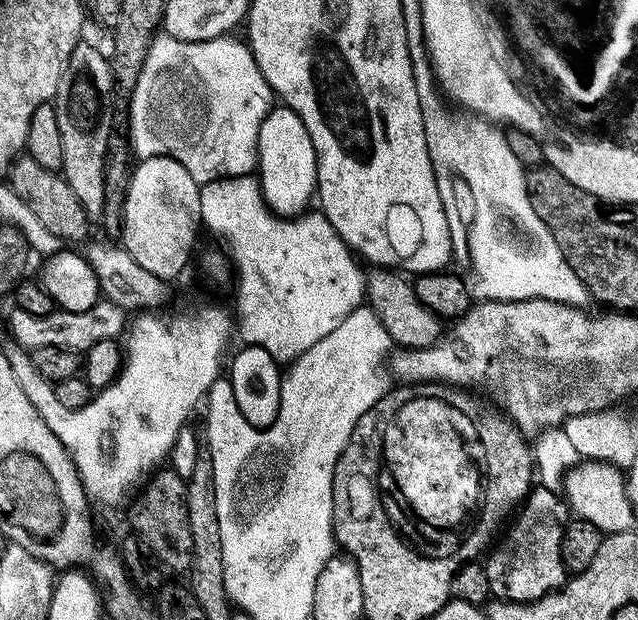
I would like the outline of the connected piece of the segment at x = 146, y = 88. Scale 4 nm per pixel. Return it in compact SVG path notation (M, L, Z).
M163 31L152 39L148 54L145 55L145 61L141 66L140 75L137 78L137 85L133 87L126 98L127 137L131 140L131 149L136 153L136 158L171 157L177 163L181 163L181 167L185 167L185 171L189 171L189 175L193 175L193 179L200 183L216 181L222 177L246 177L256 172L259 132L261 131L261 123L273 108L273 94L265 75L259 69L259 65L256 64L250 48L242 40L239 40L240 42L234 41L233 38L234 36L224 35L214 37L211 41L182 41Z

